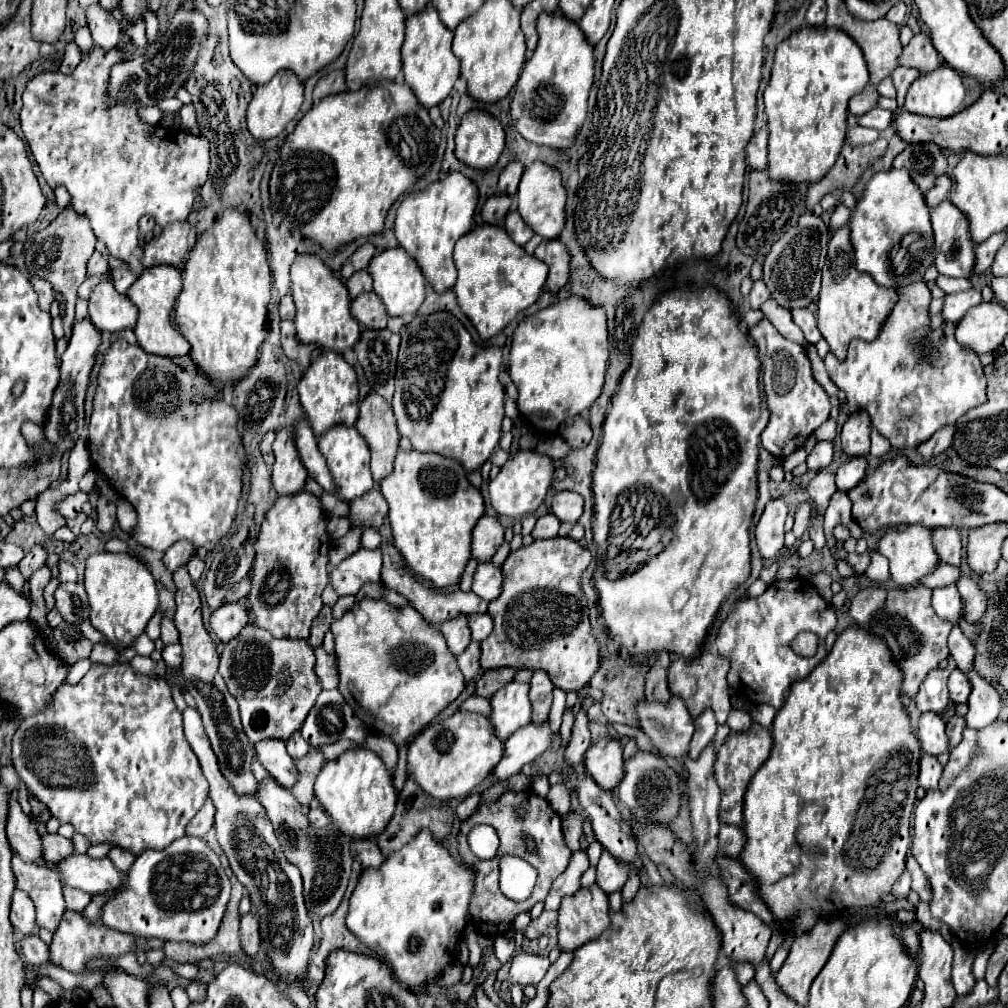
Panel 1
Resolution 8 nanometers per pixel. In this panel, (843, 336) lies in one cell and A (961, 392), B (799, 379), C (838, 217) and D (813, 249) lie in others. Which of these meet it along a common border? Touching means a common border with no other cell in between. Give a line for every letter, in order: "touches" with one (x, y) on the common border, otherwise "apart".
A: touches (864, 339)
B: apart
C: touches (839, 227)
D: touches (822, 267)

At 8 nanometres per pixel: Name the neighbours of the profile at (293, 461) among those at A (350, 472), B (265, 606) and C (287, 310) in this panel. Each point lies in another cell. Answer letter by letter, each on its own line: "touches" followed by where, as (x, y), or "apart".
A: apart
B: touches (290, 493)
C: apart

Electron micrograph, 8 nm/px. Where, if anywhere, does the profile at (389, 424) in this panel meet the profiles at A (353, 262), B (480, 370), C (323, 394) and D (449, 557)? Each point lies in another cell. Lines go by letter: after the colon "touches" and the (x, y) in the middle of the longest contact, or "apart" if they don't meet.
A: apart
B: touches (395, 419)
C: touches (358, 412)
D: touches (390, 471)

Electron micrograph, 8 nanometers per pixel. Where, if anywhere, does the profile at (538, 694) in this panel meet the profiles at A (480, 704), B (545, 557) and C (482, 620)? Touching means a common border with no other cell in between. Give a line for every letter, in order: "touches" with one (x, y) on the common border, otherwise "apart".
A: apart
B: touches (547, 675)
C: apart

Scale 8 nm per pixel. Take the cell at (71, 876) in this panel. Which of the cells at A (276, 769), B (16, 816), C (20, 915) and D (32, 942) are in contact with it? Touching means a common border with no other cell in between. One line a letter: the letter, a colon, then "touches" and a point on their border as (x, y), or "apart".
A: apart
B: apart
C: apart
D: apart

